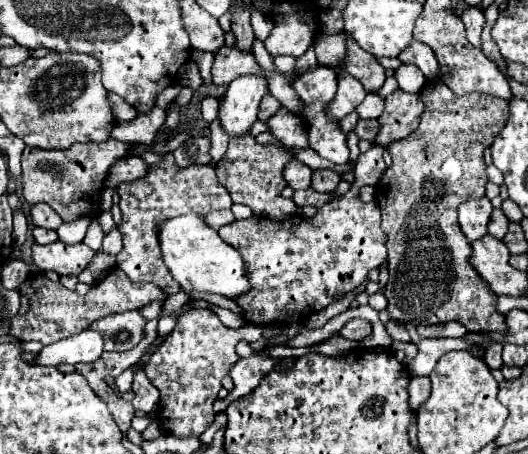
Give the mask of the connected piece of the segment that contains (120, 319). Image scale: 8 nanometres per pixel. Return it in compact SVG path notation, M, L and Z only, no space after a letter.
M138 311L108 315L88 325L104 337L104 351L128 351L144 337L144 319Z

